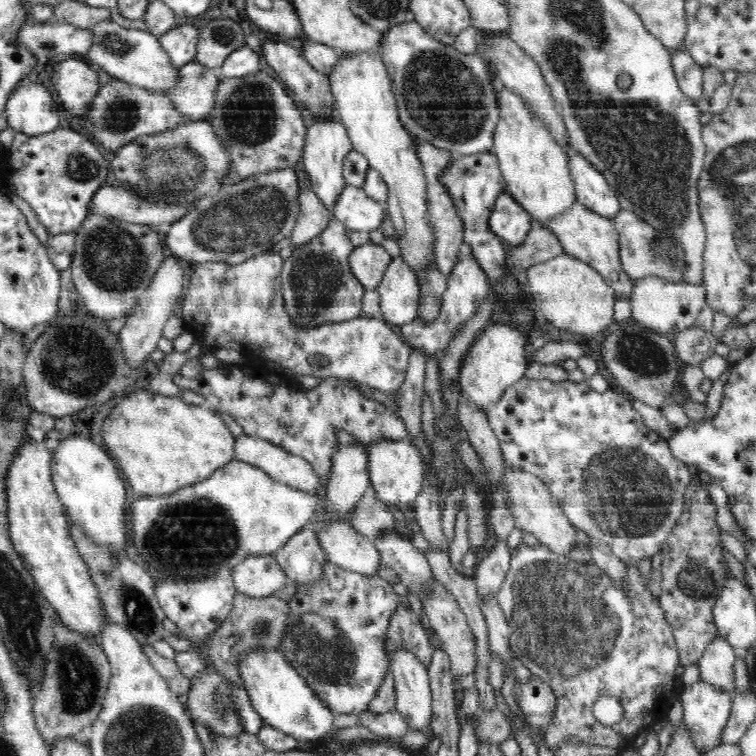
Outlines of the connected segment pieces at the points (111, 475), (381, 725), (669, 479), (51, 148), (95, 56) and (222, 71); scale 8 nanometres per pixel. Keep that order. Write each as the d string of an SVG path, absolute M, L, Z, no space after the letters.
M69 436L61 440L53 448L51 464L52 482L60 501L66 507L66 514L72 522L79 522L80 529L102 546L111 546L112 550L126 551L126 486L118 472L118 466L113 457L95 444L92 439L84 436Z
M396 710L394 713L375 714L375 712L362 711L359 715L358 725L366 727L372 734L389 738L390 740L400 740L408 731L408 725L402 719L402 715Z
M523 377L520 381L517 381L506 389L504 394L495 403L488 403L484 411L488 424L492 427L493 433L499 441L501 454L506 459L508 465L512 465L514 469L528 471L544 482L551 496L555 498L557 504L561 506L561 509L565 512L565 516L568 517L568 520L575 528L583 530L592 539L608 543L610 549L612 549L612 553L622 562L640 562L642 559L651 558L657 552L660 553L663 549L665 539L668 538L671 530L677 525L685 509L685 494L691 481L689 466L674 457L666 440L658 438L654 431L651 431L644 425L640 413L632 407L629 396L620 394L612 389L608 389L604 393L598 393L590 389L588 383L588 381L583 381L580 384L571 381L562 383L548 381L547 379L536 380Z
M59 127L39 136L17 132L8 151L7 165L13 168L14 184L16 188L26 188L22 199L32 207L48 233L52 236L78 231L90 213L92 196L106 184L109 176L110 166L95 142L82 133Z
M104 19L91 28L92 42L86 54L90 64L96 64L113 78L142 88L167 91L179 81L179 69L173 66L159 37L151 32L124 28L112 20Z
M245 45L230 53L230 56L224 60L224 64L214 71L223 81L225 78L246 76L259 70L260 56L256 53L255 46Z

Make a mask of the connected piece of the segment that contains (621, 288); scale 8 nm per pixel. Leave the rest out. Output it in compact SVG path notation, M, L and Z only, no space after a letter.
M576 200L572 203L572 206L564 209L560 214L554 215L549 221L539 226L546 231L550 231L550 234L556 237L566 255L572 255L594 267L604 277L608 286L615 290L616 299L629 300L634 280L622 268L619 257L619 236L613 226L613 219L592 212L587 206L584 206L584 203L579 203Z

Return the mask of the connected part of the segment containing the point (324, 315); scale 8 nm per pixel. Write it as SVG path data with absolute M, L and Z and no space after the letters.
M332 219L326 230L312 238L310 242L297 246L292 254L283 262L280 272L282 294L284 295L284 307L288 309L296 325L300 327L326 325L327 322L342 322L362 316L363 294L365 288L352 274L349 257L355 247L350 243L348 229L340 221Z

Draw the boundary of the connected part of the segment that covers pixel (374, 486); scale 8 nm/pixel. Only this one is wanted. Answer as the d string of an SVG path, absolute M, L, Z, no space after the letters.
M376 438L369 444L367 469L370 482L370 494L376 496L386 506L396 505L402 509L411 507L420 496L424 484L424 457L422 452L408 439Z

